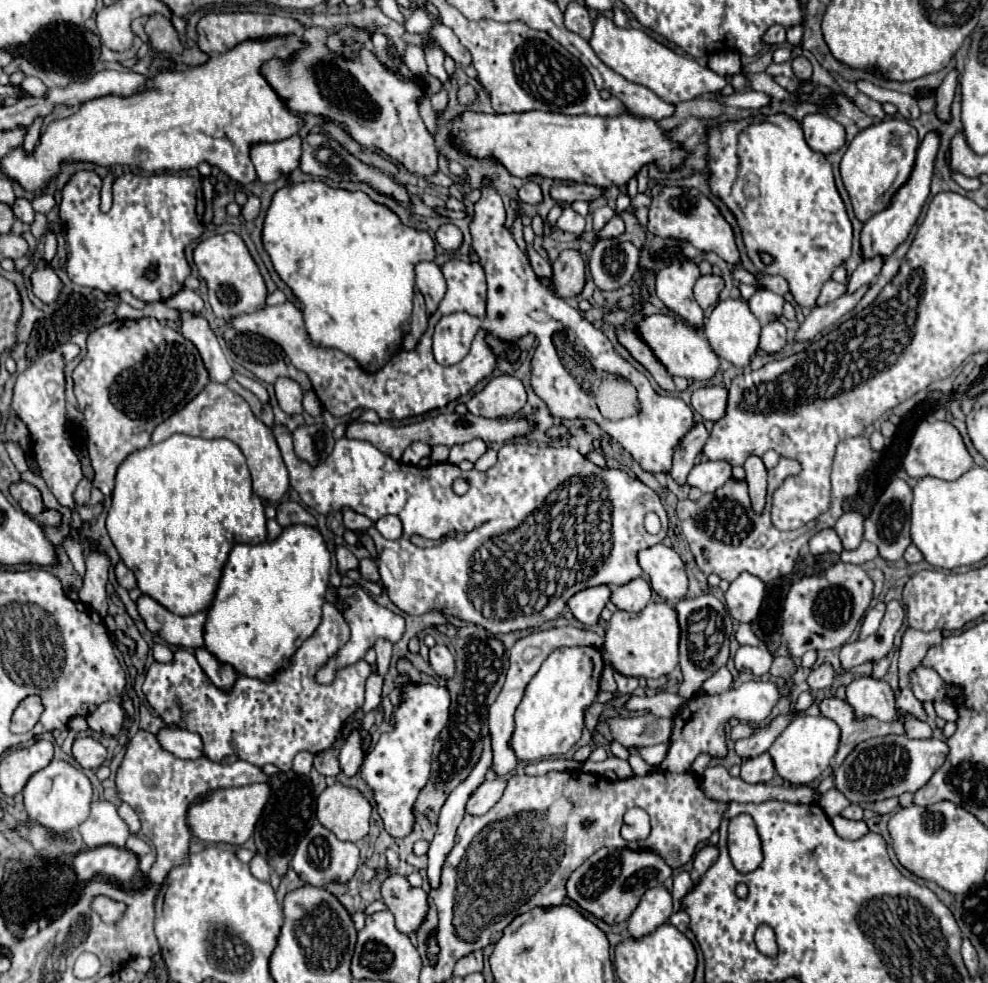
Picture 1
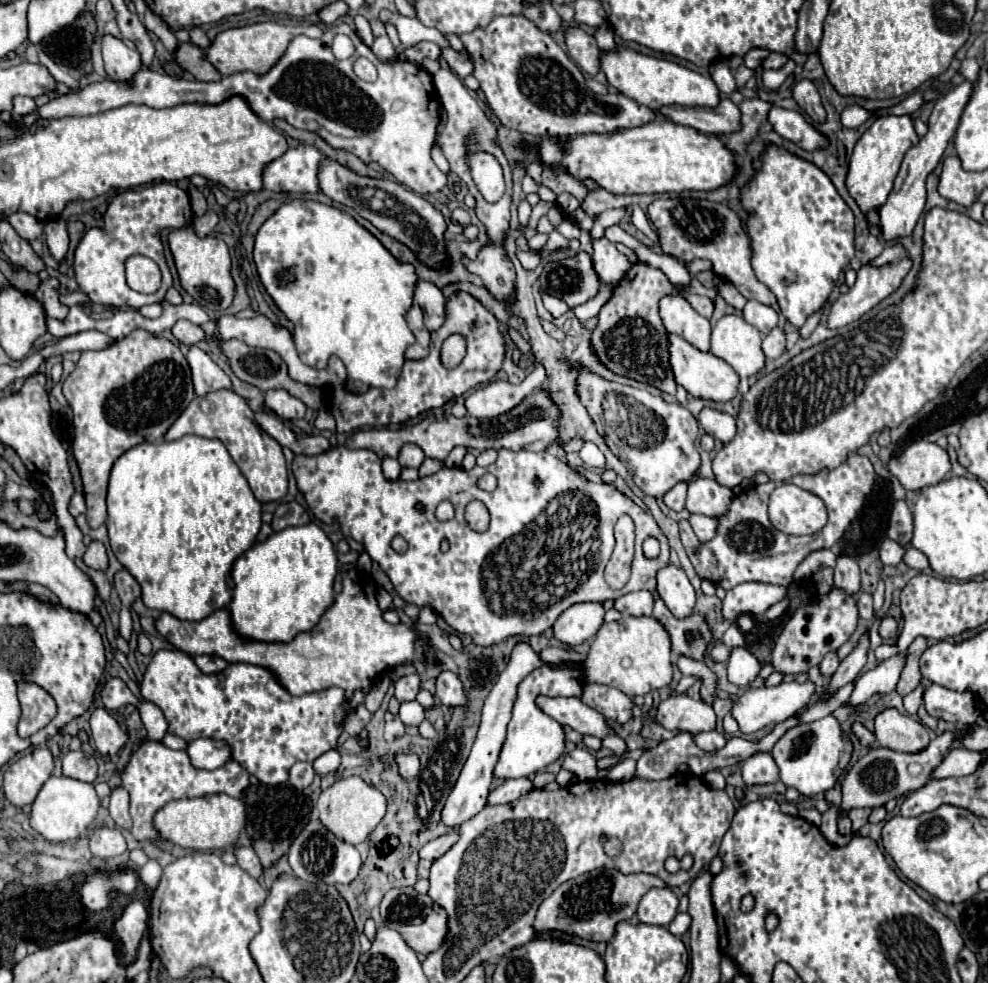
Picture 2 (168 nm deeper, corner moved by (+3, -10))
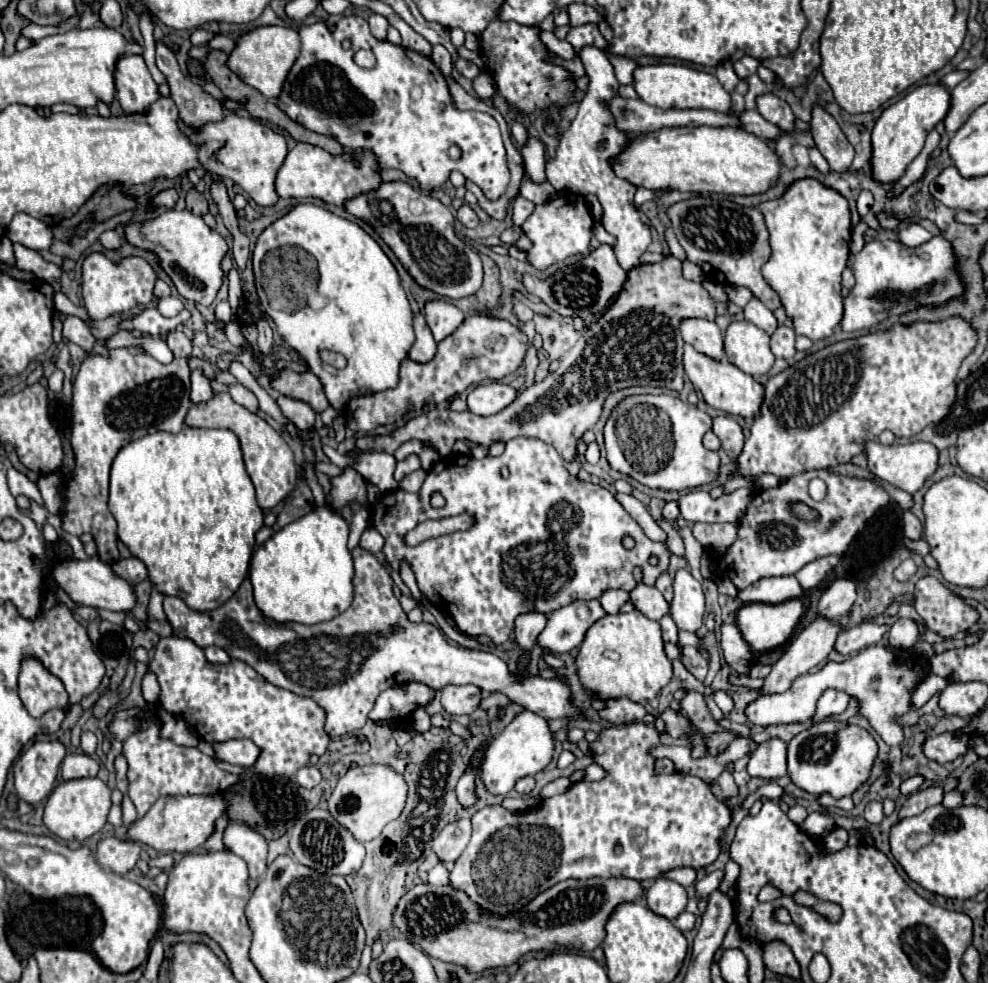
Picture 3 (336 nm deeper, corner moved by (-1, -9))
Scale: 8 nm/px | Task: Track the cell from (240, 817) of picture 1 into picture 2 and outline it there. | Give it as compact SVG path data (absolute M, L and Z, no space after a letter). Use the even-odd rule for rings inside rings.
M226 793L204 795L196 799L178 799L166 803L154 815L154 829L162 841L170 841L184 849L194 851L208 851L208 849L224 849L234 845L240 829L246 821L246 807L242 799L234 799Z

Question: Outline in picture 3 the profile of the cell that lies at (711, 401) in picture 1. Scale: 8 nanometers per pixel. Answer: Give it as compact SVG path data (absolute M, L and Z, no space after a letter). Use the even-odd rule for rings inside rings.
M718 416L714 418L712 430L720 438L726 454L734 460L742 452L742 446L744 446L744 432L740 424L732 416Z

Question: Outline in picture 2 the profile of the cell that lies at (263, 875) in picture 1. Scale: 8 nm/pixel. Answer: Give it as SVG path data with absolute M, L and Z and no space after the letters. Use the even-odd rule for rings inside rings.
M236 847L236 849L234 849L234 855L236 855L238 865L240 865L244 871L248 871L252 877L260 877L260 875L262 875L260 859L256 857L256 853L254 853L252 847Z

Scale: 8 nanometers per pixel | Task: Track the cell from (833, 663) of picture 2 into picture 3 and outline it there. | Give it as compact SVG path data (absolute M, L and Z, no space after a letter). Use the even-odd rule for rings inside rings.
M864 622L864 624L860 624L860 626L852 628L852 630L846 630L846 632L842 632L838 636L836 652L844 654L844 656L846 654L856 654L866 646L872 646L872 644L880 642L884 632L886 632L886 626Z

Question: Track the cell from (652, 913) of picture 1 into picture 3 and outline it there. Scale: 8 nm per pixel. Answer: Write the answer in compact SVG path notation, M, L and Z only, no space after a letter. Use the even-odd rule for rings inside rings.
M656 878L656 882L646 892L648 908L654 914L664 916L668 920L674 920L680 912L684 912L686 902L688 902L688 894L684 886L666 878Z

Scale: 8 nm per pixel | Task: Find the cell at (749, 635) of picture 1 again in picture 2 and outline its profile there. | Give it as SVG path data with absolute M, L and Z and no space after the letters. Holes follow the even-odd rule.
M714 645L714 647L710 649L710 653L708 653L708 659L710 659L712 663L726 663L726 661L728 661L728 653L730 653L728 647L724 647L724 645Z

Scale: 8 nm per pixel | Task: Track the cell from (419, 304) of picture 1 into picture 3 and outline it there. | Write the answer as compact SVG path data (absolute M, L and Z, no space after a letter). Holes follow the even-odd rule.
M418 312L414 316L414 332L416 332L416 342L410 348L408 358L414 360L414 362L422 362L424 364L424 362L434 358L434 354L436 354L436 340L434 340L434 336L432 336L432 332L430 332L422 312Z

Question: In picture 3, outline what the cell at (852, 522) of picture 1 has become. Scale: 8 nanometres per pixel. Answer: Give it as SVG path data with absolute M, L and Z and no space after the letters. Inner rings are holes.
M836 578L820 598L816 614L826 616L830 620L840 620L850 612L854 602L856 602L856 582L850 578Z

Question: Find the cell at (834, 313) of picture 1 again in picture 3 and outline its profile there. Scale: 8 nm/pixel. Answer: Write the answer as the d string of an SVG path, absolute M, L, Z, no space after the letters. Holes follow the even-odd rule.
M934 236L916 248L892 240L874 240L858 254L852 254L848 266L854 272L856 284L844 298L844 316L840 322L844 332L870 328L892 314L910 312L920 304L942 304L962 294L962 282L954 272L952 246L942 236Z

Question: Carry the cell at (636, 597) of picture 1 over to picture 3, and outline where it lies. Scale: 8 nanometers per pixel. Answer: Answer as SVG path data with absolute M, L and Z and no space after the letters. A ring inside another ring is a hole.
M638 584L630 592L630 602L634 604L636 610L640 610L644 616L652 620L660 620L662 616L668 614L668 608L670 608L664 596L654 586L646 586L646 584Z

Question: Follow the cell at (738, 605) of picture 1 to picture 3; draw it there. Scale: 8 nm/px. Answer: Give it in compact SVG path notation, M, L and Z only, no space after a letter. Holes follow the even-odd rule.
M780 576L780 578L762 578L756 584L738 592L738 598L744 604L750 602L764 602L764 604L780 604L792 598L800 598L802 586L794 576Z

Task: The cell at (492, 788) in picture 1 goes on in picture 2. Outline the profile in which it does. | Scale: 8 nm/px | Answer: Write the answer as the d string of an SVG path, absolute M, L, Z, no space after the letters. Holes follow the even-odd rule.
M522 777L522 779L508 779L508 781L504 781L496 791L492 791L492 793L488 795L488 803L490 803L490 805L512 803L512 801L516 801L518 797L530 793L532 789L534 789L534 785L532 785L532 781L526 779L526 777Z

